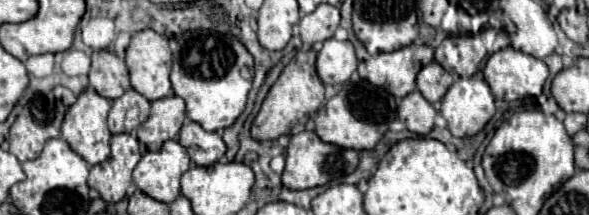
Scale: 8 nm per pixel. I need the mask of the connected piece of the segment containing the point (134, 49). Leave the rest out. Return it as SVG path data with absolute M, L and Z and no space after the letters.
M141 30L133 34L125 62L131 86L147 100L153 102L171 94L171 50L165 36L155 30Z

